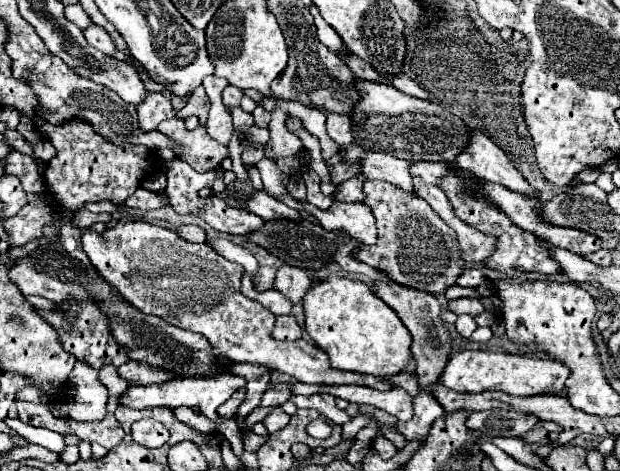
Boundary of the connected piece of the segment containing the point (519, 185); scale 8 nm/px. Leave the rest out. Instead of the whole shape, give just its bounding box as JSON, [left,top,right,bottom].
[457,130,539,200]

